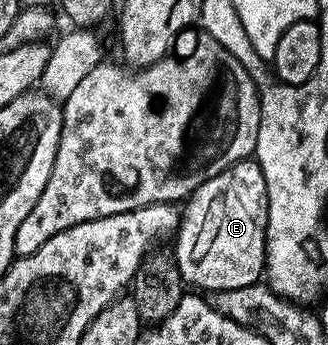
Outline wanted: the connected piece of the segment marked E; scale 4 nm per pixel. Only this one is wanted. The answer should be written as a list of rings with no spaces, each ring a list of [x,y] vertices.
[[[254,158],[242,159],[221,173],[209,176],[186,200],[185,206],[173,239],[175,263],[184,284],[191,286],[192,283],[195,286],[192,288],[214,293],[248,287],[264,278],[267,190],[265,177]]]

